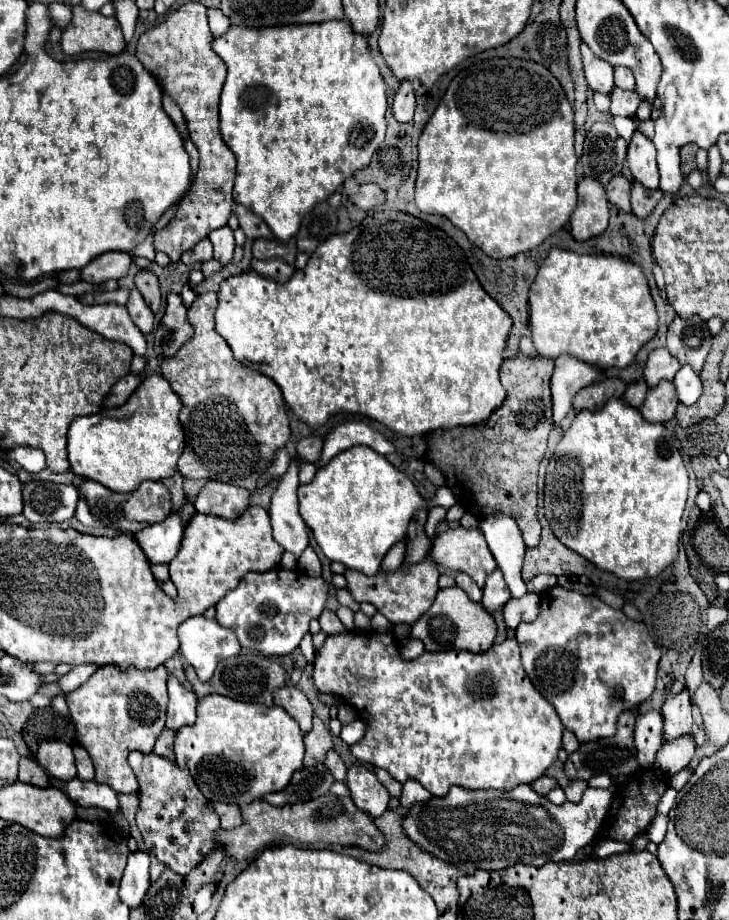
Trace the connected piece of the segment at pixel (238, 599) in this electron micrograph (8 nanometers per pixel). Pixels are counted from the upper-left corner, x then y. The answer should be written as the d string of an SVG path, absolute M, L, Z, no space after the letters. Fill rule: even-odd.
M272 569L264 573L250 571L236 589L228 591L216 603L216 621L232 629L242 647L260 651L268 657L292 653L308 633L308 623L318 619L328 599L324 577L310 577L298 569Z

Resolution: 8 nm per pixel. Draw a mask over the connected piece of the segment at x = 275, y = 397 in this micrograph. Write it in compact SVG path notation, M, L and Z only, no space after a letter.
M214 291L198 295L188 309L188 321L194 327L192 341L186 341L182 349L162 361L160 369L164 379L170 383L172 391L180 397L180 423L184 427L184 453L178 459L178 471L188 479L212 479L232 483L236 487L254 491L260 473L270 465L276 449L284 447L290 439L290 423L286 413L286 403L280 387L266 375L254 371L232 357L228 343L214 329L214 311L218 305L218 295Z

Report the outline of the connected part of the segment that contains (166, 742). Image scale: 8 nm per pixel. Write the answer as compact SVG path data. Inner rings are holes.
M164 729L154 745L154 753L160 757L166 757L168 761L174 761L174 737L176 737L176 731Z

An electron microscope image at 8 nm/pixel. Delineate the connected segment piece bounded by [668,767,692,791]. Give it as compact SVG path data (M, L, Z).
M688 767L688 769L682 769L680 773L676 773L676 775L672 775L672 777L668 777L670 781L672 781L672 785L670 787L674 787L674 789L682 789L686 783L688 783L688 779L692 777L692 769Z

